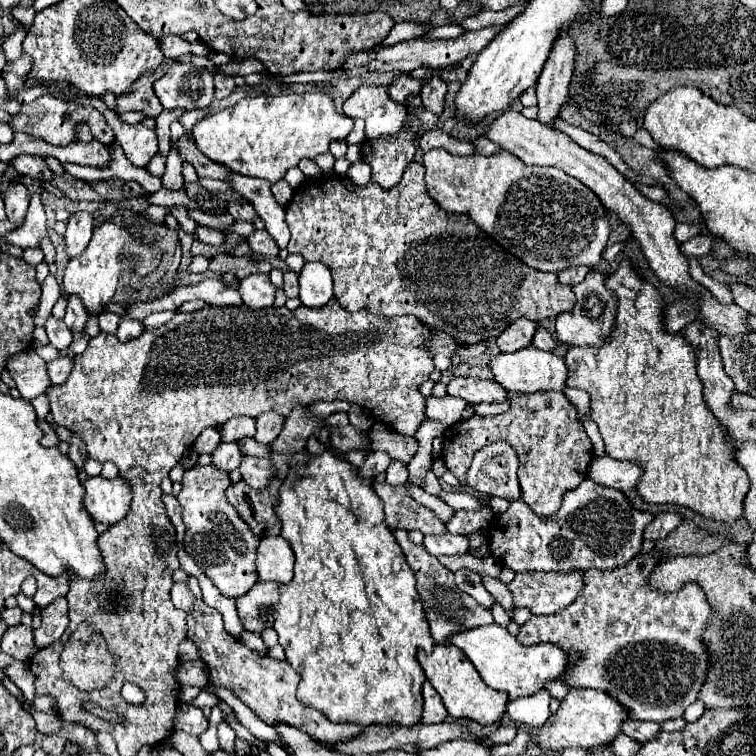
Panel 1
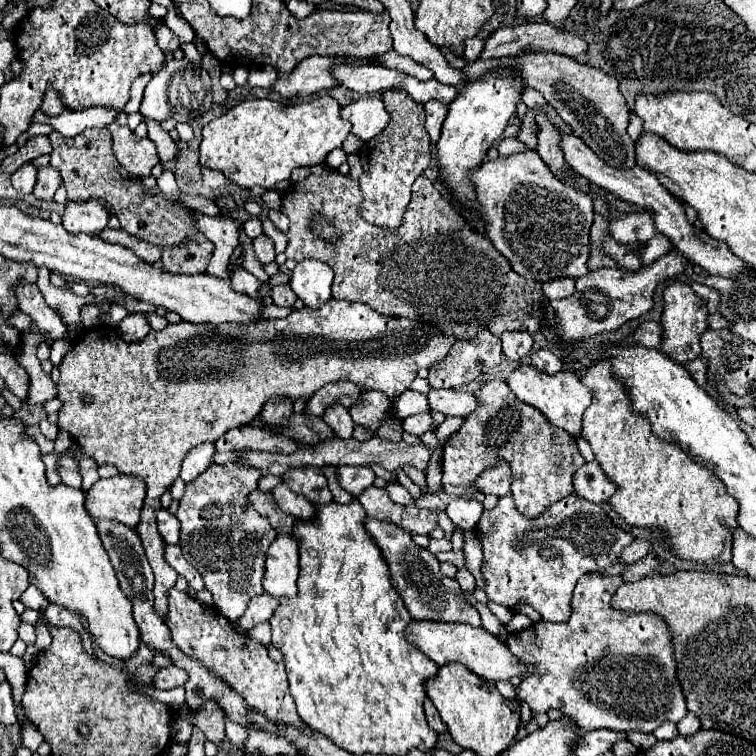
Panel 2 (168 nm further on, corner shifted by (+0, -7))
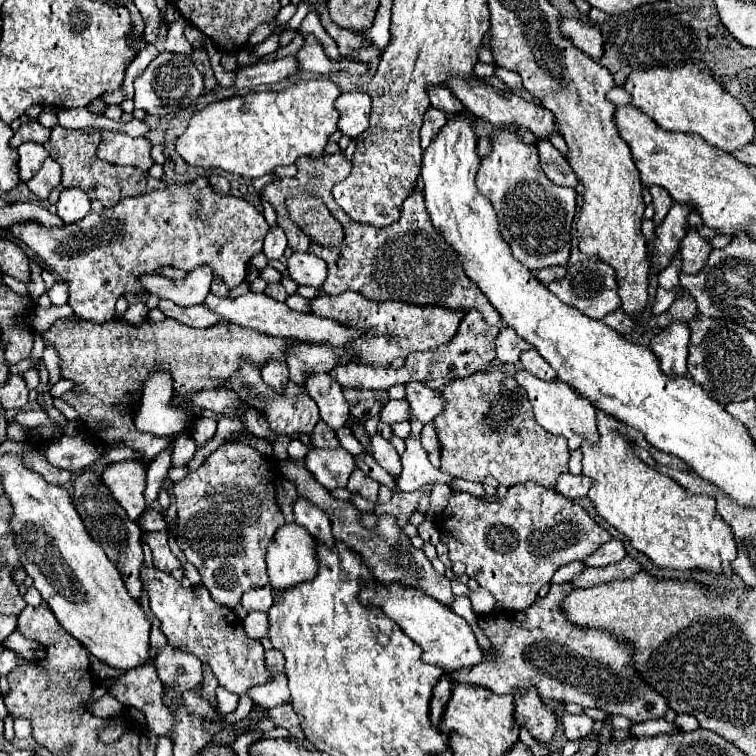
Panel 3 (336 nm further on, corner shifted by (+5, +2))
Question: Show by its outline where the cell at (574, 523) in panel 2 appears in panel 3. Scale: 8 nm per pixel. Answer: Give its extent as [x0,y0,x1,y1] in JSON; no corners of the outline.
[435,482,611,612]

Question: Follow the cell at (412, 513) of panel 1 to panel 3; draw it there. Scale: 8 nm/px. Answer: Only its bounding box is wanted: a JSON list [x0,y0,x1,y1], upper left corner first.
[347,468,379,502]

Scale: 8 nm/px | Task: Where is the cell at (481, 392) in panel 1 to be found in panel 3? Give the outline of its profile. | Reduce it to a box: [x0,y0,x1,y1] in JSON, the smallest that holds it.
[405,382,445,424]

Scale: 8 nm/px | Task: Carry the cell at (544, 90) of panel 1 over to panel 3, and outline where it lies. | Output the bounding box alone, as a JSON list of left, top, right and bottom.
[537,140,579,188]

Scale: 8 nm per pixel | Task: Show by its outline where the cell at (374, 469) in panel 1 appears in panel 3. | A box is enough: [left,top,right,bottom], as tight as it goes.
[305,450,355,490]

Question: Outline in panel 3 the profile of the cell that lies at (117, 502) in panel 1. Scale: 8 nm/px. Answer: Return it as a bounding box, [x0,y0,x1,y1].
[101,460,147,520]

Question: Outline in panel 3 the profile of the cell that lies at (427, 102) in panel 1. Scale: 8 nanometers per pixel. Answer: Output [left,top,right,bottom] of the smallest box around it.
[421,108,447,150]

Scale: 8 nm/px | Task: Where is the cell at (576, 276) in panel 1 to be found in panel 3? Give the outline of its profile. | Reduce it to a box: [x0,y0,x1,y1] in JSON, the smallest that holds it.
[535,266,565,286]

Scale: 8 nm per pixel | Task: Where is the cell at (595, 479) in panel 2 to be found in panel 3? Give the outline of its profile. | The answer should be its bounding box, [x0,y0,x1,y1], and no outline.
[555,474,591,498]

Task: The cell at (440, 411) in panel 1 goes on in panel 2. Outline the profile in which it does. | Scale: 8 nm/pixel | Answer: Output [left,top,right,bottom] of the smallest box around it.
[402,413,434,435]

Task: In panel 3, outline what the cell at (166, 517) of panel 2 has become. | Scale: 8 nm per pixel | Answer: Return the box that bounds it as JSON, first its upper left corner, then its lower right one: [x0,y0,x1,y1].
[137,508,167,532]

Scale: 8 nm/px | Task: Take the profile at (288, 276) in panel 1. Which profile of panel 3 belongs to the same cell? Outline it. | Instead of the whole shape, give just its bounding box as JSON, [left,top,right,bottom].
[265,282,287,302]

